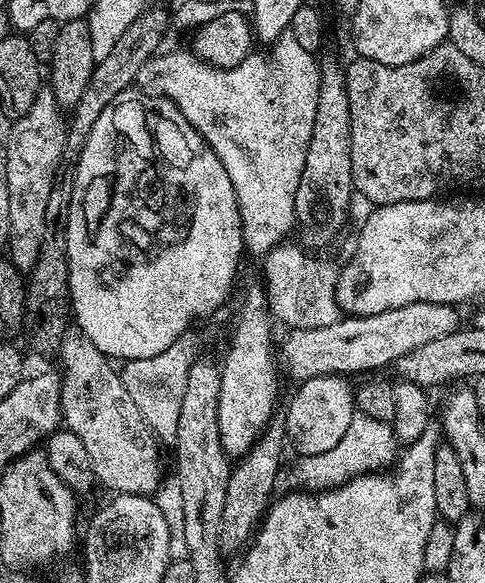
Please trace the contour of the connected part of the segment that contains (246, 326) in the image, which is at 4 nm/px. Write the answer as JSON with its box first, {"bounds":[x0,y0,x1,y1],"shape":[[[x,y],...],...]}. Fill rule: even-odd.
{"bounds":[217,285,281,459],"shape":[[[259,285],[249,286],[239,310],[235,313],[235,330],[232,328],[229,333],[231,346],[227,349],[227,358],[221,361],[221,395],[217,403],[217,427],[221,430],[221,447],[231,459],[238,459],[249,452],[263,433],[263,428],[277,413],[275,404],[279,401],[281,373],[277,368],[277,353],[273,348],[273,341],[271,345],[271,325],[273,326],[273,318],[267,306],[267,294]]]}

